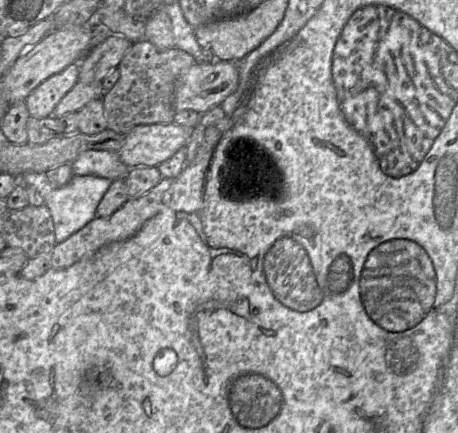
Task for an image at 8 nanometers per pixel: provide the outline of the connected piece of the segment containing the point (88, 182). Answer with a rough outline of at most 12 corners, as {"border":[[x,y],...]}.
{"border":[[45,172],[17,178],[42,196],[57,244],[97,216],[112,183],[74,175],[53,187]]}

